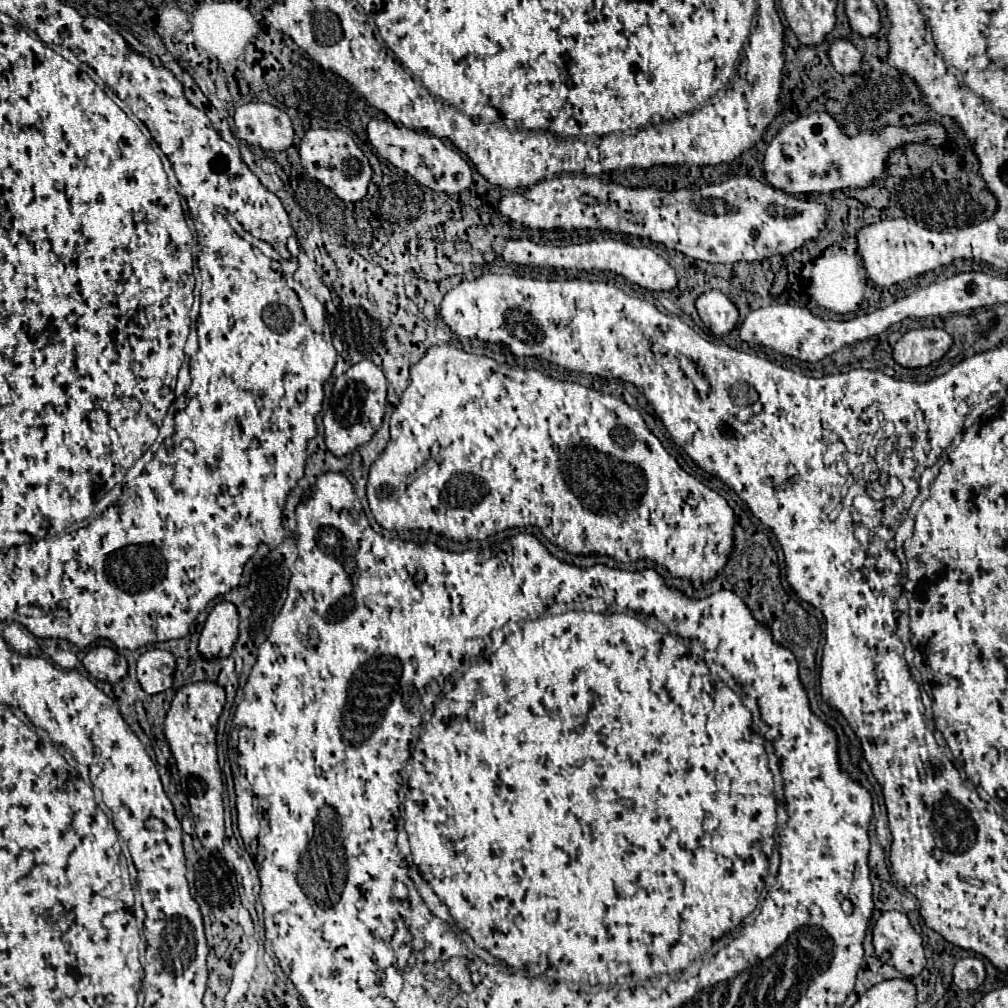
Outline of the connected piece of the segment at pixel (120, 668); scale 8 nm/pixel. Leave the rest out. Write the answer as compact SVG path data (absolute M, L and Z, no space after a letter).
M94 647L86 653L86 657L82 659L86 671L100 679L100 681L108 681L108 683L116 683L126 675L126 659L122 655L118 655L114 649L110 647Z

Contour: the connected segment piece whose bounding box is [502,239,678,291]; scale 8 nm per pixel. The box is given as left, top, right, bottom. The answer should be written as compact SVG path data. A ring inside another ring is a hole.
M510 239L502 251L502 257L506 263L516 265L530 265L530 267L560 267L560 269L576 269L580 271L612 271L618 275L624 275L628 281L638 283L640 287L648 291L670 291L678 285L676 271L652 249L646 247L630 247L626 243L620 243L614 239L604 241L588 241L568 247L548 247L548 245L536 245L528 239Z

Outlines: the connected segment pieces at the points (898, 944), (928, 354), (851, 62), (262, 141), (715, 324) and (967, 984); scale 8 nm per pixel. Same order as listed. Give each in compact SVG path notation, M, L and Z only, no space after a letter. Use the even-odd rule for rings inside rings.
M886 911L872 931L876 955L906 977L916 977L926 967L922 937L900 911Z
M914 329L894 345L894 361L906 369L926 367L948 353L952 337L944 329Z
M846 39L834 41L828 55L834 69L842 75L856 75L862 67L862 53Z
M246 103L234 113L236 137L264 151L284 151L294 143L290 117L268 103Z
M720 291L702 293L696 301L696 309L700 319L710 327L716 335L730 333L738 323L738 309L736 305Z
M978 956L962 958L954 965L954 983L960 989L980 987L985 977L985 965Z

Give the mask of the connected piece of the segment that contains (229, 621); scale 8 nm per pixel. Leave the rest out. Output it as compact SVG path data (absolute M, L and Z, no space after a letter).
M222 601L210 611L202 627L198 651L208 661L216 657L228 657L232 653L236 639L238 639L238 611L232 603Z

